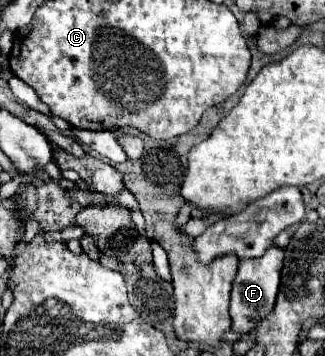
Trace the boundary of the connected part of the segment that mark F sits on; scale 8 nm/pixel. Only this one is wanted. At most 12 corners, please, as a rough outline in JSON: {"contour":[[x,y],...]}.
{"contour":[[284,249],[242,259],[232,331],[248,333],[276,301]]}

